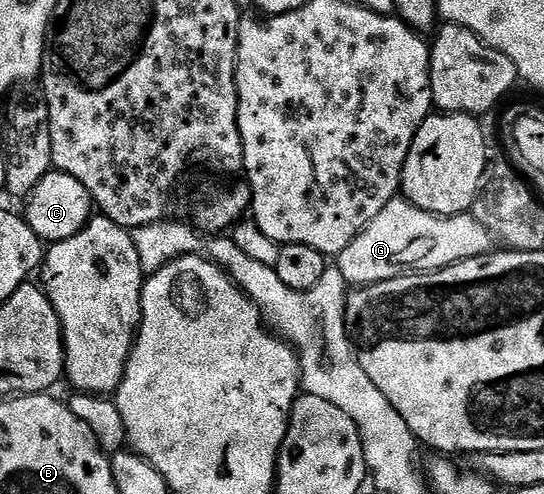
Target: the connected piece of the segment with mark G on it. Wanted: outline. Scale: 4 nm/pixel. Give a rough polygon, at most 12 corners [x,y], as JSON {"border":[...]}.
{"border":[[394,199],[335,259],[346,284],[484,257],[471,215]]}

